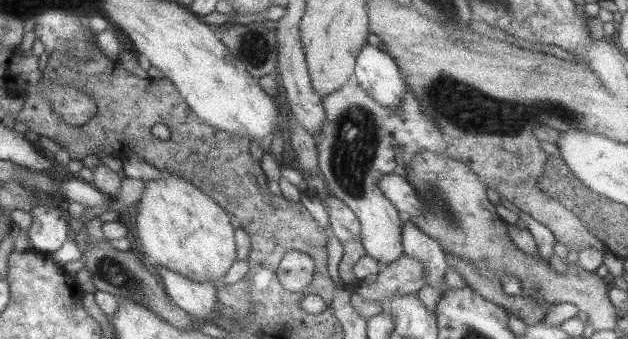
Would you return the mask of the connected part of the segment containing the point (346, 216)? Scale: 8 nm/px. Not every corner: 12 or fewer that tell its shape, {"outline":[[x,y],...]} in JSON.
{"outline":[[334,193],[321,204],[343,246],[339,276],[352,289],[354,265],[367,254],[361,222]]}

